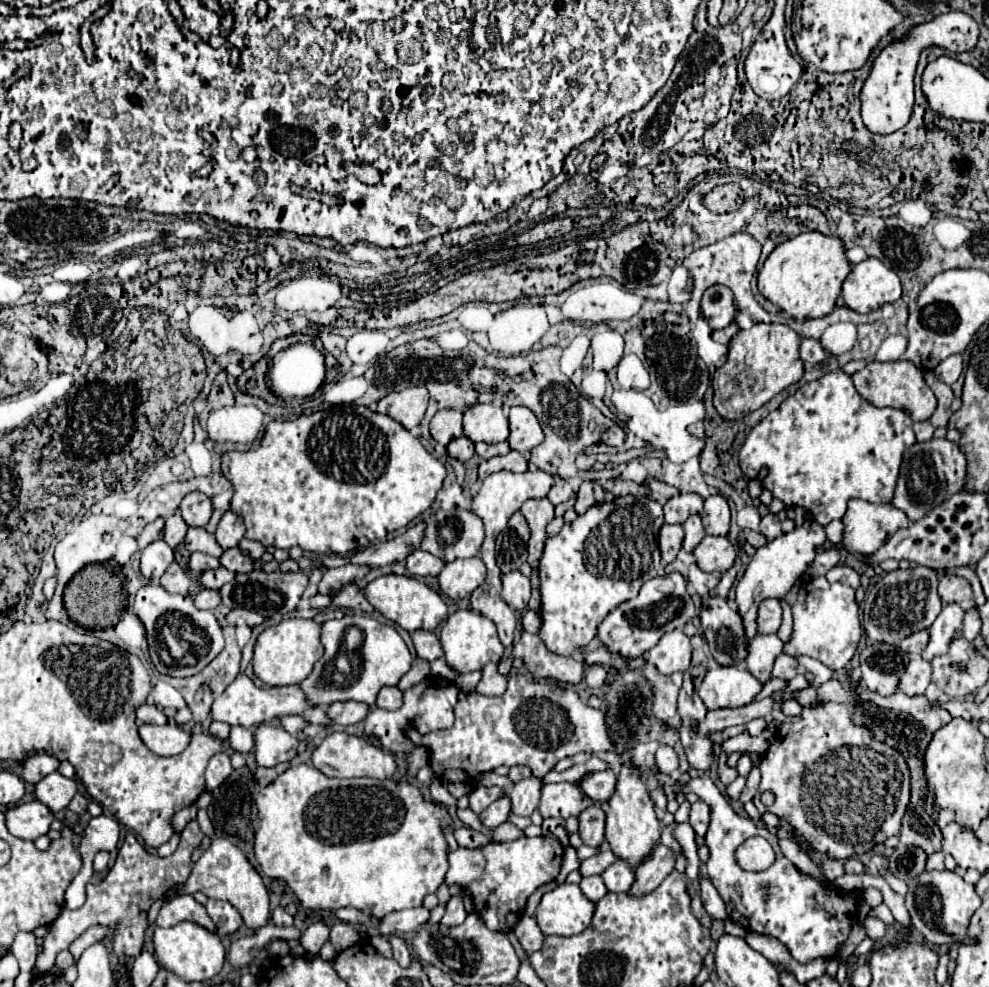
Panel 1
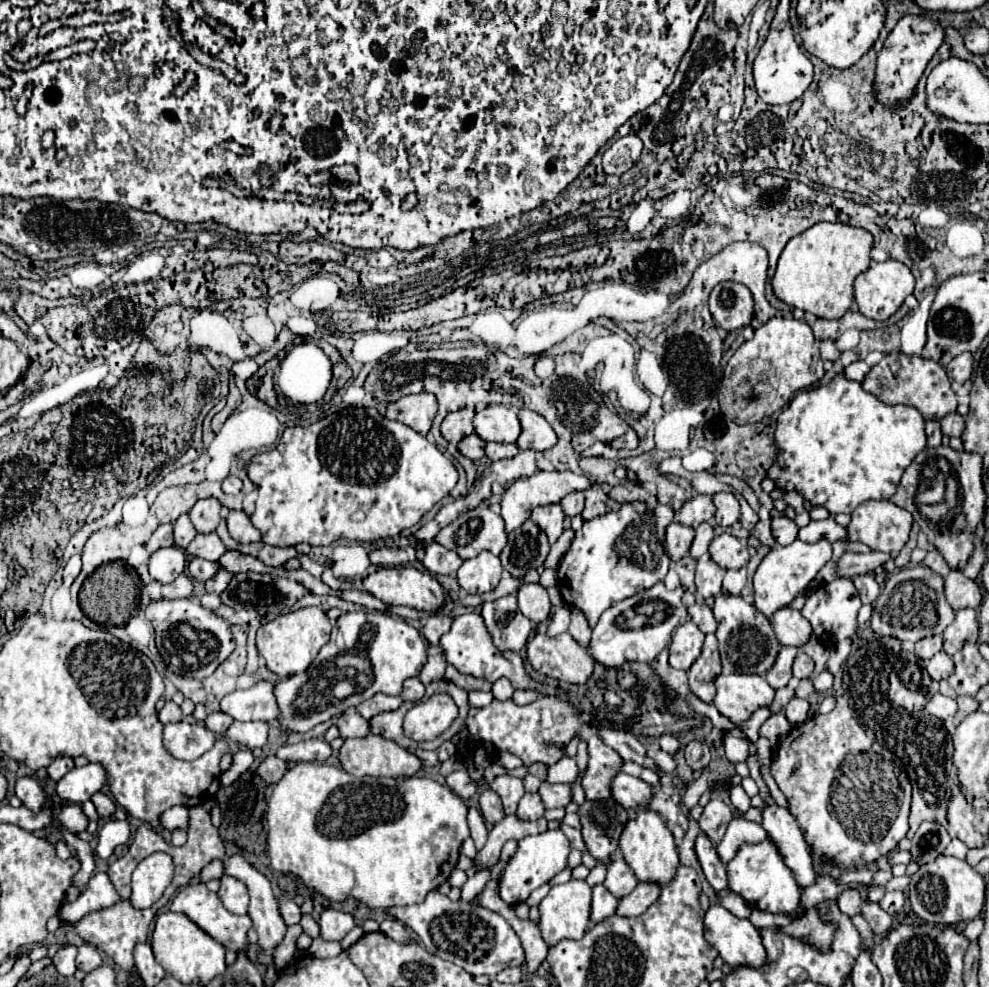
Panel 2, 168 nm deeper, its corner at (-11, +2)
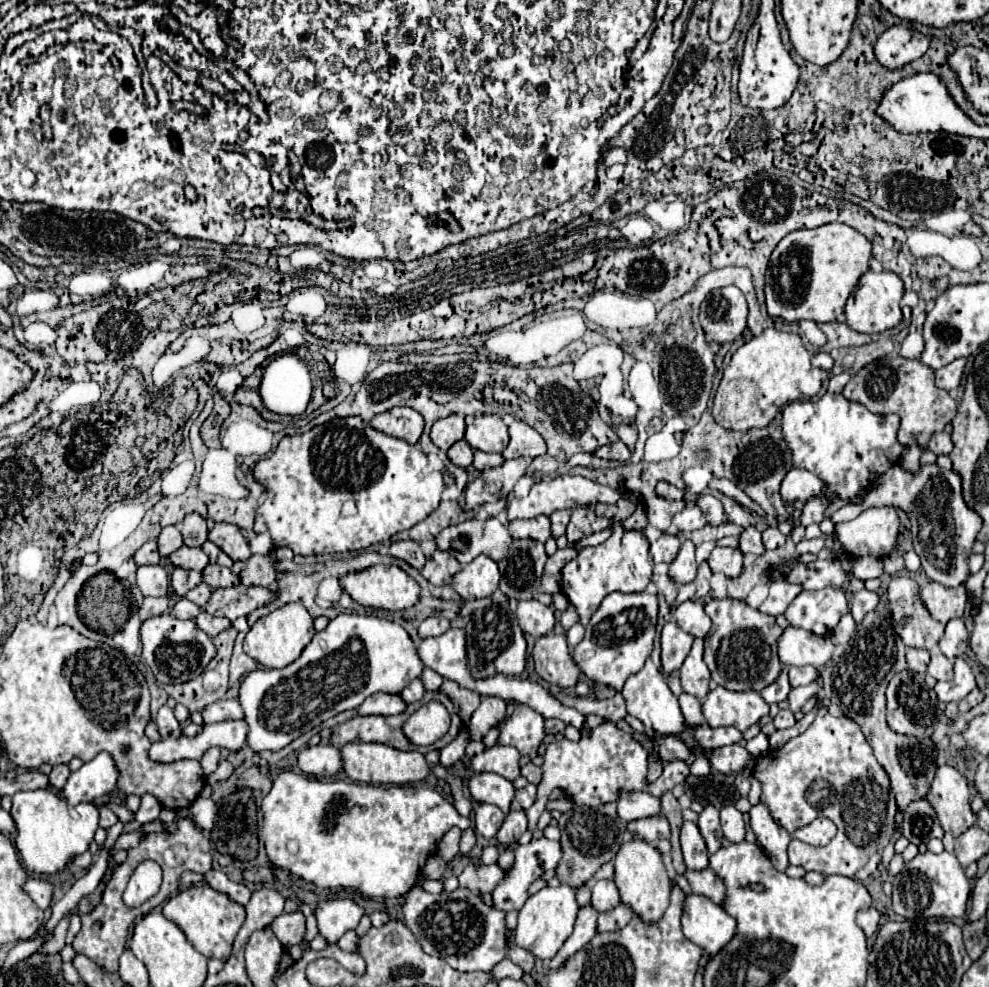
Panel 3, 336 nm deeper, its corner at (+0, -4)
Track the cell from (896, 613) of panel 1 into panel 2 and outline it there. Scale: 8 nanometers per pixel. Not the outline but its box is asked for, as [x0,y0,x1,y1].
[871,564,955,642]

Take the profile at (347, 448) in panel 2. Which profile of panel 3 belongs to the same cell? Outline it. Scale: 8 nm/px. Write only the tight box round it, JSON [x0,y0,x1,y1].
[254,416,444,556]

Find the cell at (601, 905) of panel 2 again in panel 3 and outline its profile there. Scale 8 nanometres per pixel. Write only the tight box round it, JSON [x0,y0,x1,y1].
[548,906,598,970]

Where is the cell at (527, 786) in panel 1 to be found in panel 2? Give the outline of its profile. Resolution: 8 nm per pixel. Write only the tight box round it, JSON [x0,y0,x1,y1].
[517,792,545,820]

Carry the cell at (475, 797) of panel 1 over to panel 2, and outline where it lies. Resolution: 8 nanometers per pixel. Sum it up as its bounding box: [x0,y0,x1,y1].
[479,788,505,824]

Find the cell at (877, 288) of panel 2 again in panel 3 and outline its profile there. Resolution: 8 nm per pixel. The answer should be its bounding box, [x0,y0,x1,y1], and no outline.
[844,270,904,334]

